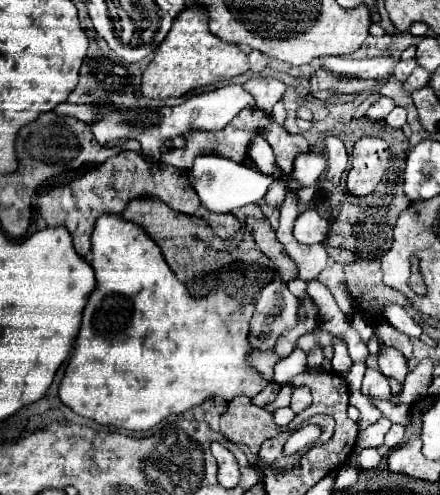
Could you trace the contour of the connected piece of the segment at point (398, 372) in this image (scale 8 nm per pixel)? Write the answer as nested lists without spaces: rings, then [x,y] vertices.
[[[381,346],[381,350],[379,350],[379,370],[385,376],[395,378],[397,382],[403,382],[409,372],[407,362],[401,356],[401,352],[397,352],[395,348],[389,348],[389,346]]]

